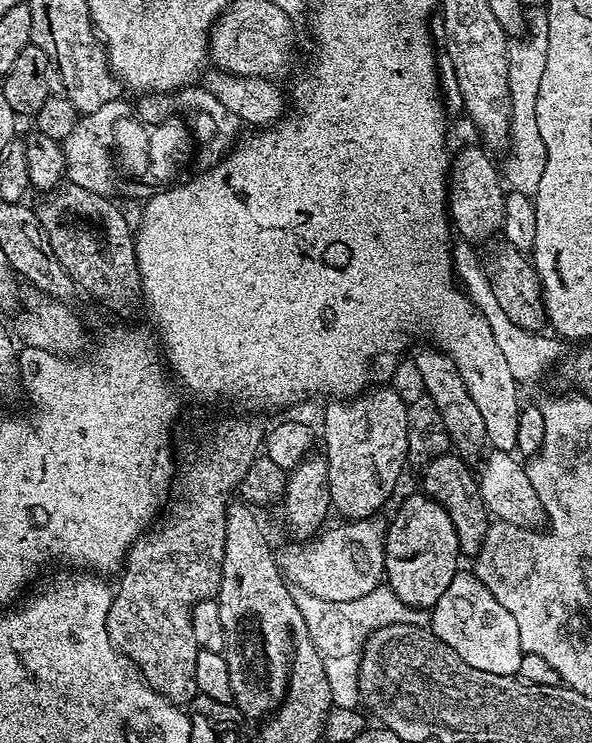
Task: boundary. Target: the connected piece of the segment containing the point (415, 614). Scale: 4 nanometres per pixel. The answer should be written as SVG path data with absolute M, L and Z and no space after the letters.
M381 584L370 590L365 597L353 601L333 602L319 598L316 594L295 587L292 590L294 603L304 617L308 634L318 654L329 682L332 703L338 708L354 708L361 703L362 697L358 686L360 657L364 655L364 644L369 634L382 626L422 625L427 627L429 615L423 609L412 608L401 602L392 588Z

